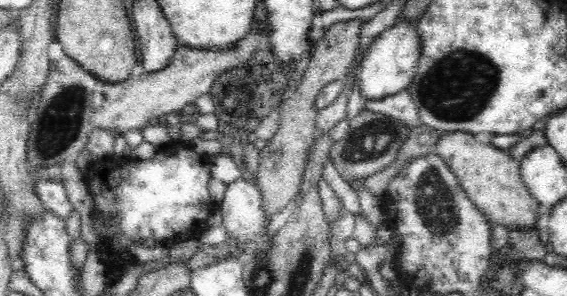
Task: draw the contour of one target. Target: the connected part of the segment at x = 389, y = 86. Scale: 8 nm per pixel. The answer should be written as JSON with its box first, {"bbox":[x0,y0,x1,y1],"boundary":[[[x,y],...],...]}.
{"bbox":[358,16,420,100],"boundary":[[[398,16],[390,28],[375,36],[358,69],[360,89],[365,100],[378,100],[398,94],[412,83],[418,72],[420,56],[417,22]]]}

